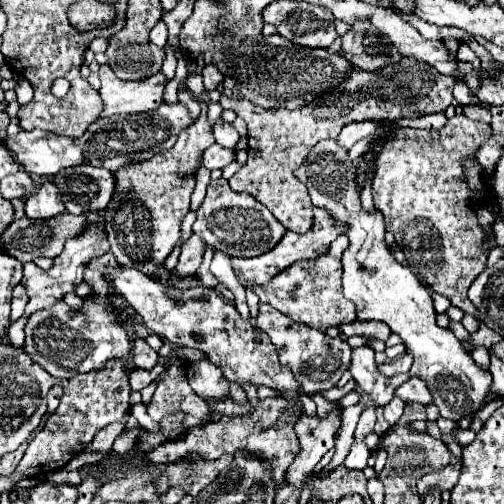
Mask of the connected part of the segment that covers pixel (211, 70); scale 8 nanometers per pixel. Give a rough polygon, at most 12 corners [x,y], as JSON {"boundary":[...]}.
{"boundary":[[203,67],[203,83],[207,91],[217,91],[223,75],[217,67]]}

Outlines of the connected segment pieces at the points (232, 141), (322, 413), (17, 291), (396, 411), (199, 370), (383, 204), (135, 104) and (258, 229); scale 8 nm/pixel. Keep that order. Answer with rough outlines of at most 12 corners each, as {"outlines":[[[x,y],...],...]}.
{"outlines":[[[223,121],[213,125],[221,147],[235,149],[239,133]],[[320,393],[311,395],[317,407],[319,419],[327,417],[333,410]],[[25,287],[13,289],[11,321],[17,321],[27,307]],[[395,397],[383,407],[385,421],[395,425],[403,415],[405,401]],[[191,361],[187,377],[204,401],[229,395],[229,381],[209,361]],[[455,115],[399,129],[373,175],[375,207],[417,277],[479,319],[487,267],[463,161],[493,133]],[[101,65],[105,117],[145,113],[165,103],[167,77],[121,81]],[[213,179],[193,233],[231,257],[271,251],[285,227]]]}

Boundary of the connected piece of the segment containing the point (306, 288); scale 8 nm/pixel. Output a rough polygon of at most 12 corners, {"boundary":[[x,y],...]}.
{"boundary":[[339,235],[325,255],[297,261],[267,285],[263,303],[327,331],[357,319],[341,291]]}

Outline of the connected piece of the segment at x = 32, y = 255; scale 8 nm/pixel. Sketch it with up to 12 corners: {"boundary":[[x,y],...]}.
{"boundary":[[99,211],[53,219],[15,219],[1,237],[21,263],[55,259],[65,239],[89,223],[103,227]]}

